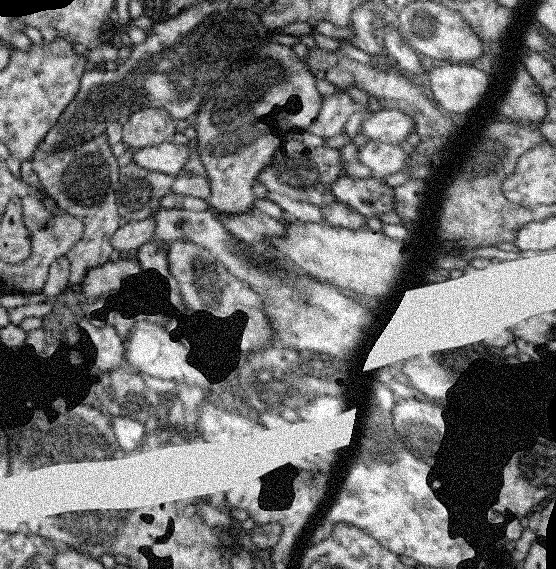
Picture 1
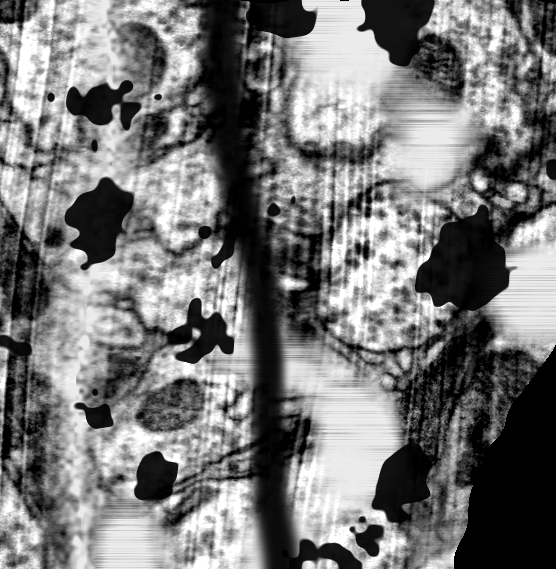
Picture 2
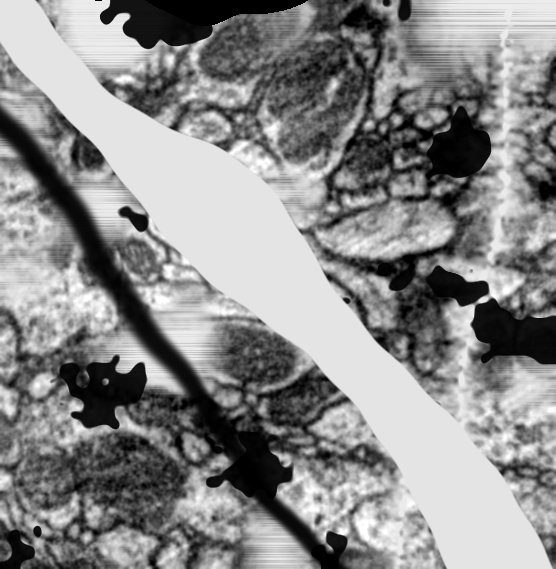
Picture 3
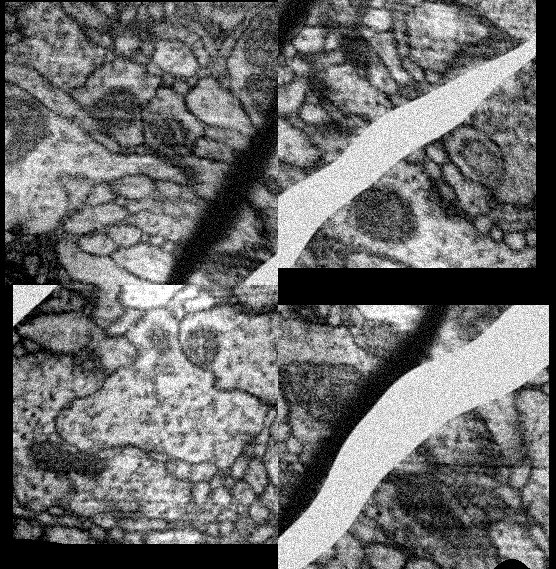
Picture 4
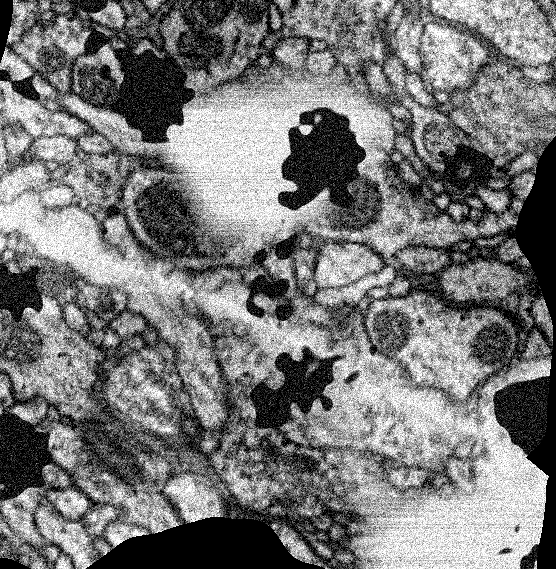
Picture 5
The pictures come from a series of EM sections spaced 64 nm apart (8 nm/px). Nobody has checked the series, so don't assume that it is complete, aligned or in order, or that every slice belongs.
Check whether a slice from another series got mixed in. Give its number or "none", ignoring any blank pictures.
2

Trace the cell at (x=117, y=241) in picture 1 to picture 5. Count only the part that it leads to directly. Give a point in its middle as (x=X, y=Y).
(x=60, y=149)

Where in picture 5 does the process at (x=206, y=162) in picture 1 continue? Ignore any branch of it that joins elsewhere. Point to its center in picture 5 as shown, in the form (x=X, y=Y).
(x=215, y=32)

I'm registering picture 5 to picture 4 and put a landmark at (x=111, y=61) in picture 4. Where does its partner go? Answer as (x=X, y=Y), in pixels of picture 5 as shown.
(x=47, y=14)

